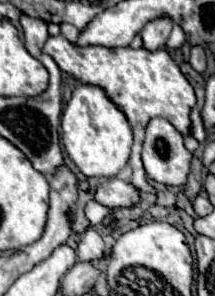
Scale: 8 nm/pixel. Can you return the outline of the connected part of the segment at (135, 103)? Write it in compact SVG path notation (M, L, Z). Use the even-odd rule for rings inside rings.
M64 35L48 37L48 41L42 47L42 53L50 55L56 65L74 77L76 81L84 85L96 85L102 87L108 95L108 99L126 115L132 131L134 131L134 145L132 145L132 183L144 191L156 191L150 187L146 171L142 167L142 141L144 141L144 129L152 117L164 117L168 119L182 135L188 133L190 127L190 109L196 105L194 89L178 69L178 65L172 61L172 57L160 49L160 51L146 51L132 49L132 47L120 47L120 49L106 49L98 45L74 45Z

